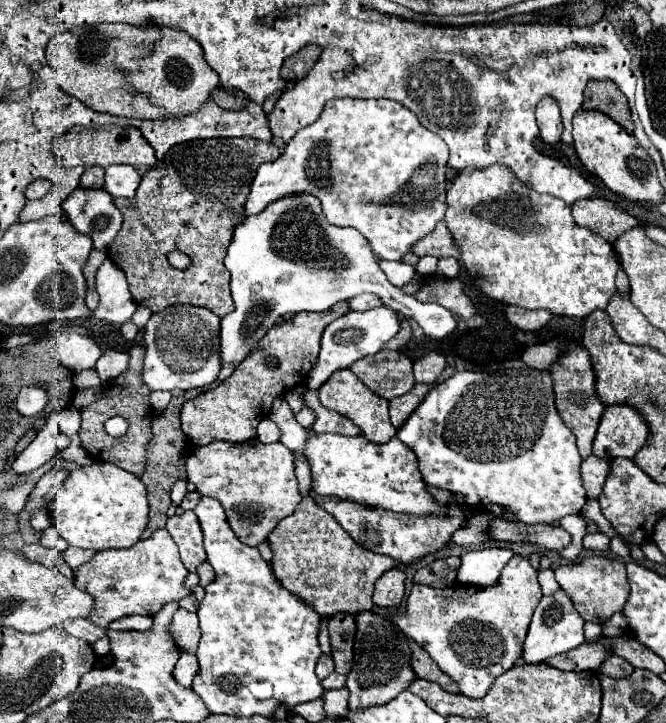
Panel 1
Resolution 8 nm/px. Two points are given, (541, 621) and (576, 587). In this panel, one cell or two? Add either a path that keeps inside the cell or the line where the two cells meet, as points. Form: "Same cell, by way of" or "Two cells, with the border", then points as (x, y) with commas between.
Two cells, with the border (561, 587), (568, 593), (568, 596), (573, 598), (576, 610), (585, 621)

